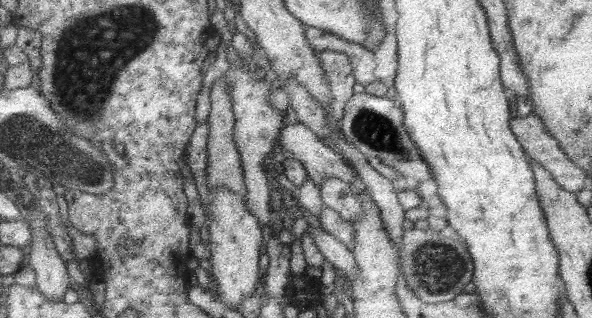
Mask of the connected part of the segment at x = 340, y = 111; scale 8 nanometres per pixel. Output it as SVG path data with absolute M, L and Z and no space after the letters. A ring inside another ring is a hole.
M324 50L319 52L320 59L326 77L330 79L330 88L333 92L333 104L331 104L331 113L333 118L343 120L347 102L353 98L353 86L357 84L354 68L348 54Z

